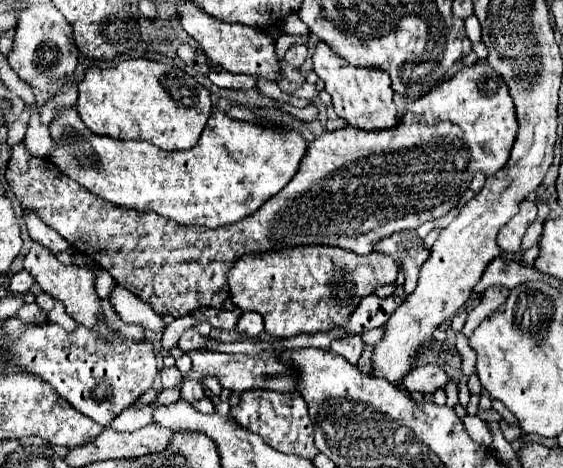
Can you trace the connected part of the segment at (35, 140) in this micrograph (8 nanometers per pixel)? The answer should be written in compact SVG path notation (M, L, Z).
M38 111L30 113L30 123L28 123L28 131L24 137L24 145L34 155L44 155L44 157L48 157L56 149L56 143L50 135L50 129L40 121Z

